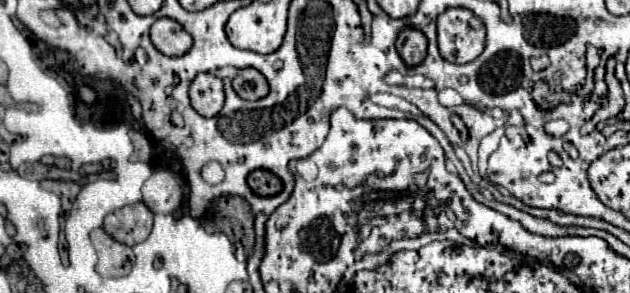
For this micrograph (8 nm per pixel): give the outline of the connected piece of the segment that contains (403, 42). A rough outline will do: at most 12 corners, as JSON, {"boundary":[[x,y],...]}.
{"boundary":[[404,28],[396,50],[408,66],[420,64],[428,48],[422,30]]}

